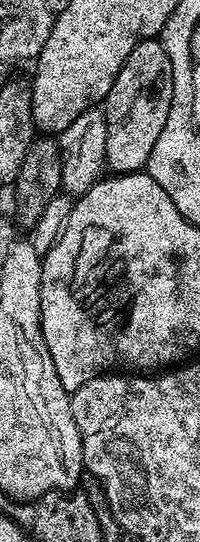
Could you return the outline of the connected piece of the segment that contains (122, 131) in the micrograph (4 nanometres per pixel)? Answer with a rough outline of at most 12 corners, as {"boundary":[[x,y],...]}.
{"boundary":[[160,38],[123,61],[103,110],[105,166],[148,168],[173,66]]}

